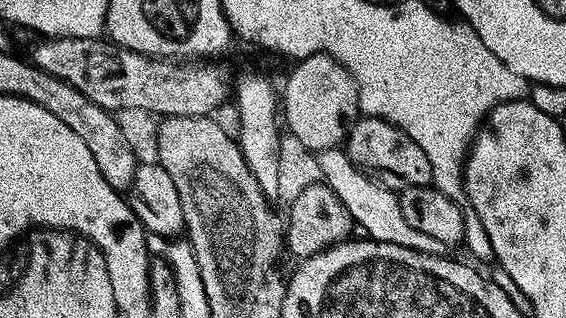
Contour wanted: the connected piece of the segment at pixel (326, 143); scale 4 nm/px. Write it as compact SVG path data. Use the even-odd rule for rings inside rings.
M310 55L306 59L297 60L293 64L290 76L286 79L286 88L280 91L280 115L286 118L286 127L290 135L299 143L299 148L310 153L327 151L333 147L342 147L345 144L350 128L359 118L358 91L354 87L354 80L350 74L339 67L329 55Z

